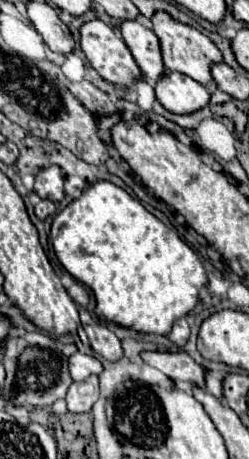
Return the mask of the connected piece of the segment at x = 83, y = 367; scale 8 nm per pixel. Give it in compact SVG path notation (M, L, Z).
M73 353L69 357L69 373L71 373L73 381L83 381L89 375L99 375L101 371L103 371L103 365L91 355Z

